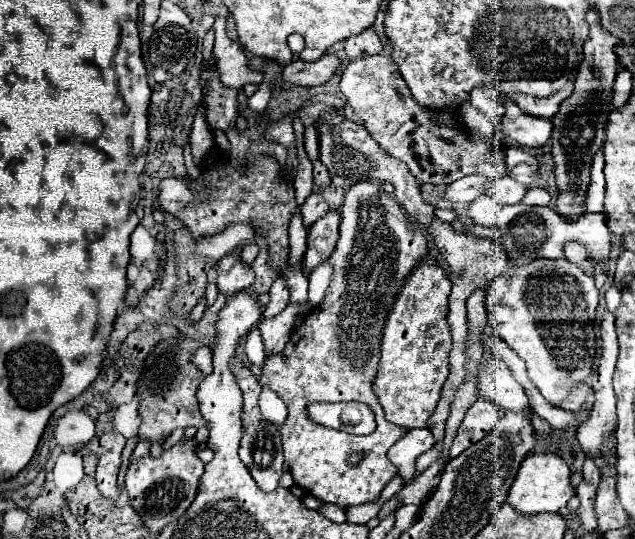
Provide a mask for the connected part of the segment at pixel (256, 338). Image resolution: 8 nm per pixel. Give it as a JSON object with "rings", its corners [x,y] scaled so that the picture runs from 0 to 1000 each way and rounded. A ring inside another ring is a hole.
{"rings":[[[397,609],[397,616],[391,620],[391,631],[387,631],[387,660],[391,660],[391,668],[394,668],[397,675],[408,681],[411,681],[416,672],[416,638],[403,609]]]}

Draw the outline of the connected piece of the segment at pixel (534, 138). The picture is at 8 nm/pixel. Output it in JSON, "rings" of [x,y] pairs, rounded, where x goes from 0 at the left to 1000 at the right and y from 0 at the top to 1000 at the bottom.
{"rings":[[[797,186],[797,212],[791,219],[791,241],[794,249],[828,275],[857,275],[869,249],[869,226],[850,223],[844,215],[831,215],[806,193],[806,186]]]}

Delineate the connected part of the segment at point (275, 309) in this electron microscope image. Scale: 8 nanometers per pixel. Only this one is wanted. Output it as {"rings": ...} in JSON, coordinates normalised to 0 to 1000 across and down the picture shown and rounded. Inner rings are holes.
{"rings":[[[438,512],[431,523],[428,523],[428,534],[425,534],[425,560],[422,560],[422,568],[419,568],[419,575],[416,575],[416,590],[428,590],[428,586],[435,586],[435,583],[441,583],[447,571],[450,571],[450,564],[457,560],[457,545],[454,545],[454,527],[447,523],[447,516],[444,512]]]}

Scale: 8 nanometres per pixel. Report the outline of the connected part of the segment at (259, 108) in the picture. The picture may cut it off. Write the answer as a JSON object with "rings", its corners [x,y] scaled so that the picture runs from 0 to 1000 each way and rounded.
{"rings":[[[409,156],[406,171],[403,171],[400,178],[394,178],[394,182],[391,182],[391,200],[394,200],[397,208],[409,212],[409,208],[416,208],[416,204],[419,204],[422,186],[425,186],[425,163],[422,163],[422,156]]]}

